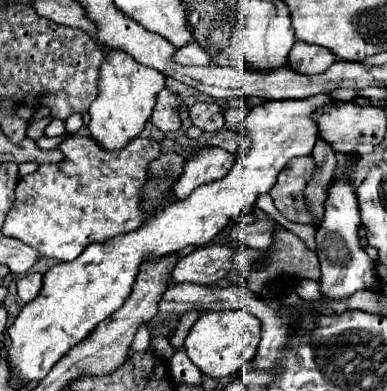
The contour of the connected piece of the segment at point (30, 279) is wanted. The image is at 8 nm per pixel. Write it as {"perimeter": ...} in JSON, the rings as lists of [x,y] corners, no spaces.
{"perimeter":[[[27,273],[17,281],[17,295],[25,303],[29,303],[39,295],[41,287],[43,287],[43,275],[41,273]]]}

